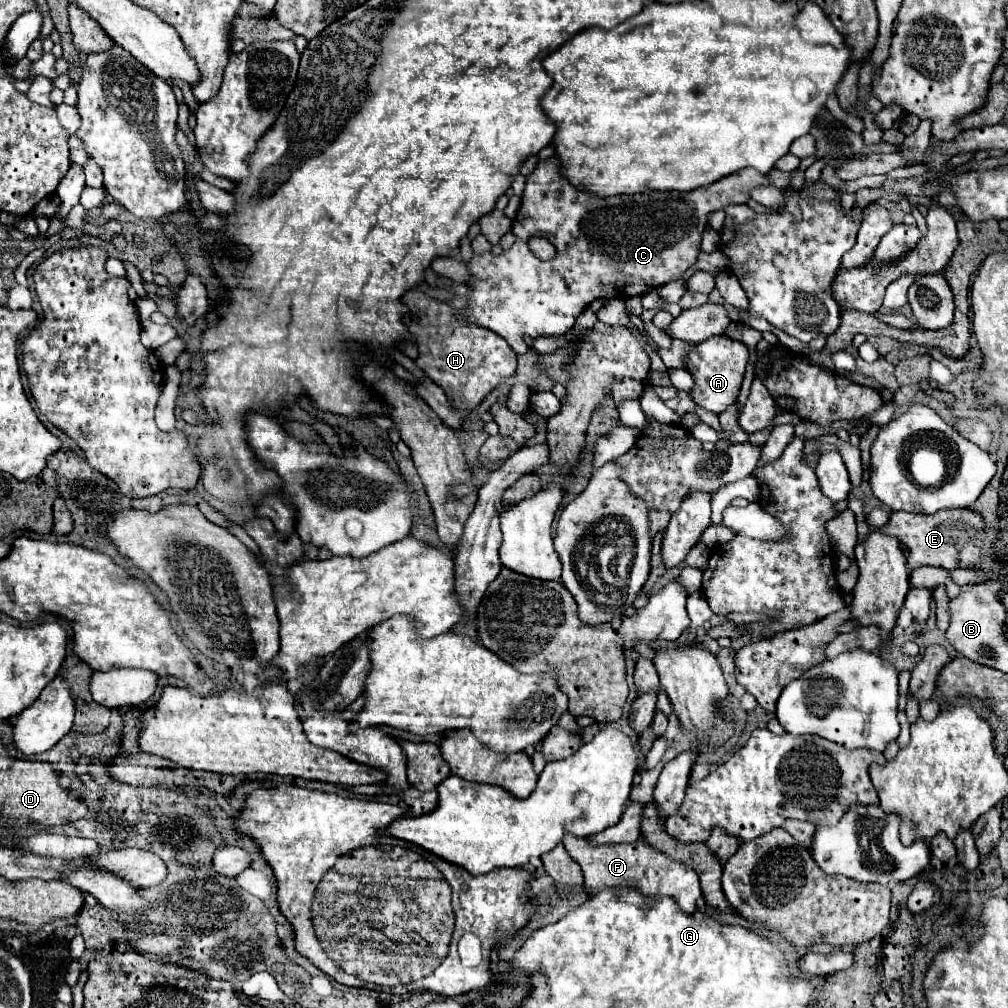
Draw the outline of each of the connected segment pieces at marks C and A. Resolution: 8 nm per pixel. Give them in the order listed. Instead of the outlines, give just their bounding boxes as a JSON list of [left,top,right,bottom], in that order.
[[463,156,769,354],[685,334,749,414]]

